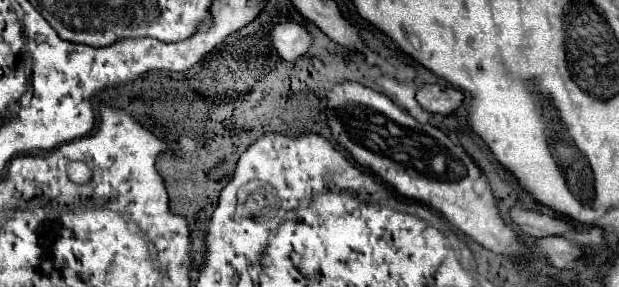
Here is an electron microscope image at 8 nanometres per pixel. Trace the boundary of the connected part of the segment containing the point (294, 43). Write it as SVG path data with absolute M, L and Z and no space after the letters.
M285 21L281 25L275 25L269 35L271 35L273 47L285 61L295 61L303 57L313 43L311 31L297 21Z

